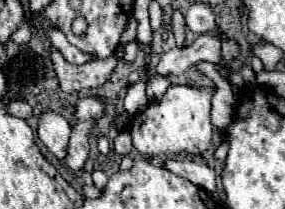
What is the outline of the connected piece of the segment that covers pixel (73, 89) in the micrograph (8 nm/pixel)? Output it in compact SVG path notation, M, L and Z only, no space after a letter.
M48 47L48 59L52 61L52 67L60 81L60 89L64 93L78 93L80 89L102 87L110 79L114 67L118 65L116 55L110 55L102 61L90 59L84 65L72 65L62 57L62 53L56 47Z

